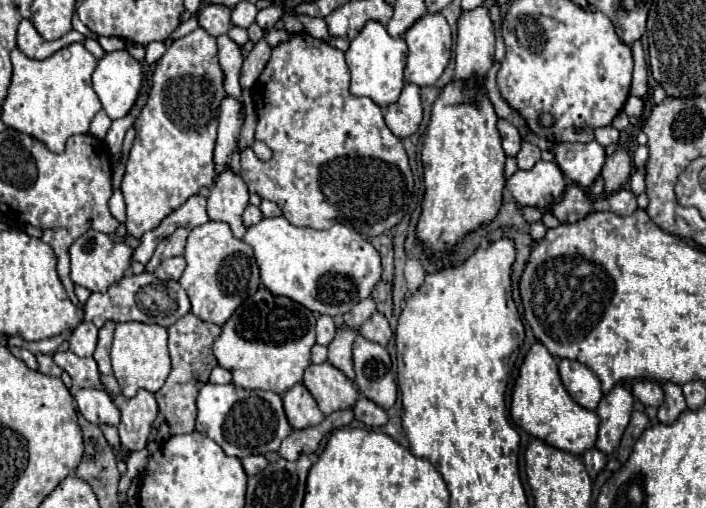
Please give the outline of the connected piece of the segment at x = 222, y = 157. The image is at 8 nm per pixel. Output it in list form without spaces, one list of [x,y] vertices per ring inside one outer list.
[[[226,98],[220,106],[220,126],[218,126],[218,140],[214,150],[214,164],[216,172],[226,168],[230,164],[232,150],[240,136],[240,104],[234,98]]]

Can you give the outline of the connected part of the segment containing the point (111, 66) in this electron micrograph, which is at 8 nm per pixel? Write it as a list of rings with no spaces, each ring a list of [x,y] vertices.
[[[126,50],[110,52],[98,62],[92,86],[110,120],[124,118],[138,98],[142,68]]]

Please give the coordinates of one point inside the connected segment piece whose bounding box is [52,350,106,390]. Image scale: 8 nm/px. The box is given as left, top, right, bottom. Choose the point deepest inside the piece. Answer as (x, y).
(84, 372)

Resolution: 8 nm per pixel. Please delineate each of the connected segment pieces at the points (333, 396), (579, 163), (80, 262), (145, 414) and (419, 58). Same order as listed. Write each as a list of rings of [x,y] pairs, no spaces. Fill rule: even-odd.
[[[328,362],[310,364],[304,372],[304,386],[310,390],[326,416],[352,408],[360,396],[356,384]]]
[[[588,142],[588,144],[556,144],[554,148],[556,162],[564,176],[568,176],[574,184],[580,184],[580,188],[592,186],[592,182],[600,176],[600,170],[606,162],[604,148],[598,142]],[[568,148],[572,148],[574,156],[568,156]]]
[[[88,230],[70,246],[70,278],[74,284],[88,288],[90,292],[106,292],[112,284],[118,284],[132,266],[132,248],[124,242],[114,242],[110,234]]]
[[[138,390],[138,394],[128,400],[128,404],[120,406],[120,412],[122,420],[118,424],[118,430],[122,446],[126,446],[128,452],[146,448],[146,438],[150,434],[152,422],[158,416],[156,396],[148,390]]]
[[[426,14],[404,34],[404,40],[408,44],[408,62],[404,70],[406,82],[416,84],[420,88],[432,86],[442,76],[452,54],[452,32],[446,18],[442,14]]]

